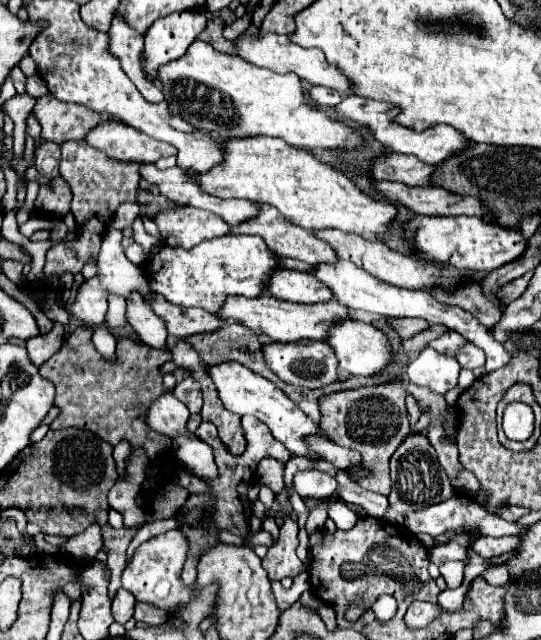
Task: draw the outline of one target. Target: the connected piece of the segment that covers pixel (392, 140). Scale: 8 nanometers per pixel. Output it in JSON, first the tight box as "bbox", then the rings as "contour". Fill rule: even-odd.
{"bbox":[336,96,472,166],"contour":[[[348,96],[336,106],[336,112],[342,118],[350,120],[354,126],[370,128],[374,138],[378,142],[386,144],[390,150],[400,152],[400,154],[414,154],[422,162],[428,162],[428,164],[434,164],[434,166],[442,164],[444,160],[448,160],[452,156],[458,156],[462,152],[466,152],[472,146],[470,140],[462,132],[452,130],[452,126],[432,126],[424,132],[416,132],[412,128],[406,128],[406,126],[394,122],[394,118],[400,114],[400,108],[392,106],[388,102],[376,102],[376,100],[368,100],[368,98],[360,98],[360,96]]]}

